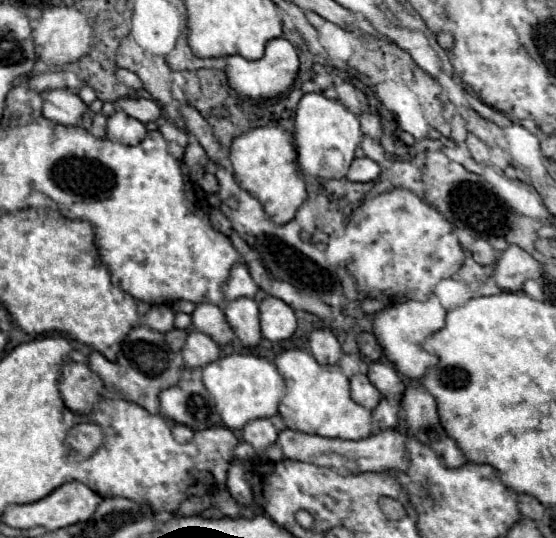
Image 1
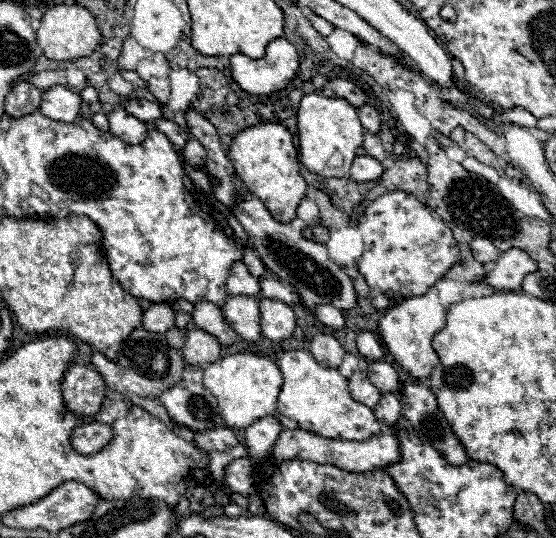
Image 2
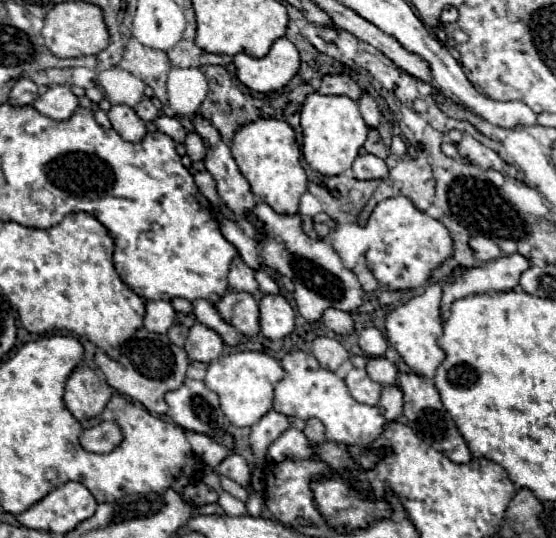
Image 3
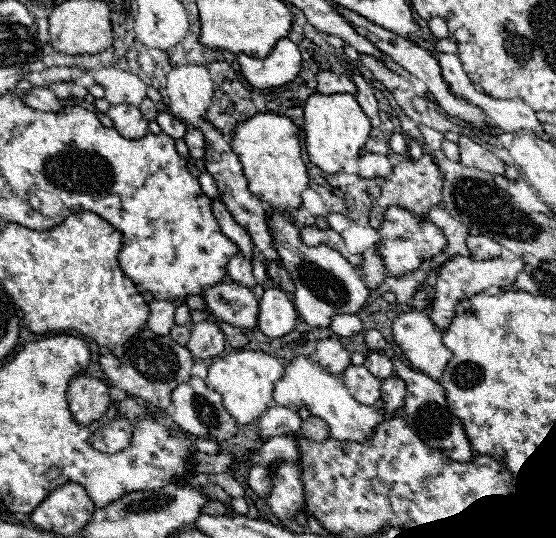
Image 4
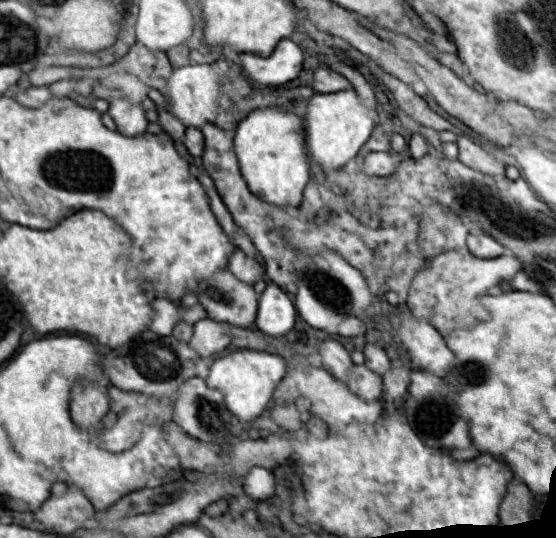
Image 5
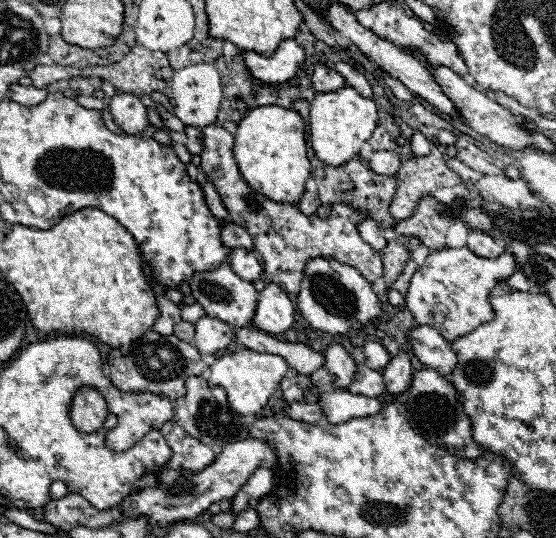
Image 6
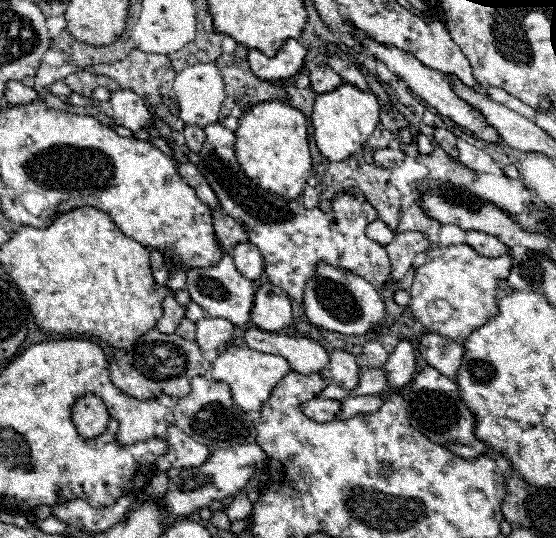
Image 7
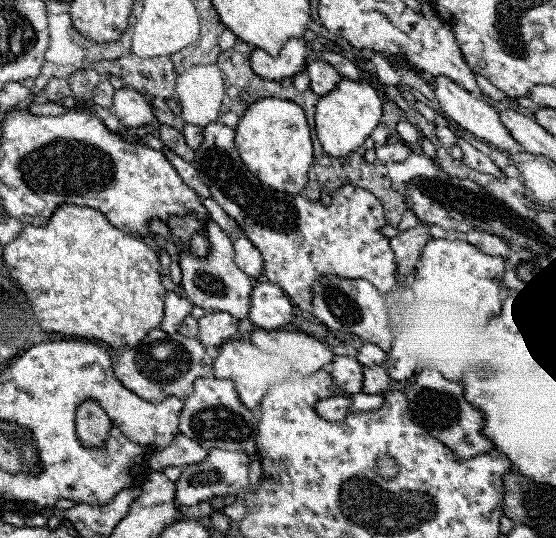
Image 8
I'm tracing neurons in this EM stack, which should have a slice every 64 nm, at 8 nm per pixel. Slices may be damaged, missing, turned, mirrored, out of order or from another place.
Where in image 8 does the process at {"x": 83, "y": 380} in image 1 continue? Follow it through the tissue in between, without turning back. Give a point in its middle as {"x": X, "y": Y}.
{"x": 92, "y": 424}

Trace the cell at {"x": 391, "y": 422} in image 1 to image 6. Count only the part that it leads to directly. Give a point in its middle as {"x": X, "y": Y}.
{"x": 397, "y": 375}

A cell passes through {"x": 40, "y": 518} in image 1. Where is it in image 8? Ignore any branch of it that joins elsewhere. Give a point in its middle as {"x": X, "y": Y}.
{"x": 95, "y": 523}

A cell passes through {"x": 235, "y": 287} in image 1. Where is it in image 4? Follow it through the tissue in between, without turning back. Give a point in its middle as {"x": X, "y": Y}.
{"x": 240, "y": 270}

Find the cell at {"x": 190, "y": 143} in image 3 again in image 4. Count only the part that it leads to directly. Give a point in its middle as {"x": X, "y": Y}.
{"x": 195, "y": 142}

